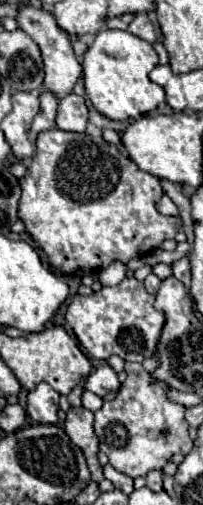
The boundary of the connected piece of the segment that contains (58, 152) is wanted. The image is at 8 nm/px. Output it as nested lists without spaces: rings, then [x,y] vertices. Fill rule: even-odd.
[[[58,128],[46,130],[36,138],[36,156],[30,160],[26,176],[20,180],[22,198],[18,218],[36,246],[46,254],[48,264],[64,274],[100,272],[112,262],[128,262],[136,256],[146,256],[164,240],[174,238],[182,230],[180,216],[164,216],[158,212],[158,200],[164,194],[160,180],[142,172],[126,154],[102,136],[64,132]]]

